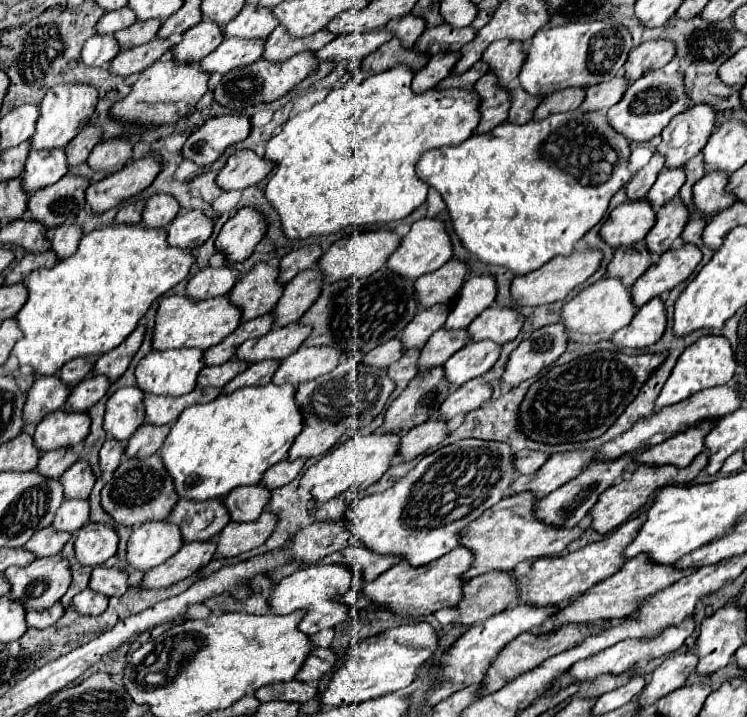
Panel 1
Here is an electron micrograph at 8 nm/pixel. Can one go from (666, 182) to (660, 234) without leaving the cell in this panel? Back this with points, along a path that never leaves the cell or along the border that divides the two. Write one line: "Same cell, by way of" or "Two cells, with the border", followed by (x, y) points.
Two cells, with the border (656, 212), (663, 205), (666, 205), (667, 203), (669, 203), (669, 201), (672, 201), (676, 196), (678, 196)

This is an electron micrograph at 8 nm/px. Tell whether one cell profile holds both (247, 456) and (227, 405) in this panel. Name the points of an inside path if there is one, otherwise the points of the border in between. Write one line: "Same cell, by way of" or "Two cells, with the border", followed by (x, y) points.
Same cell, by way of (251, 425)

